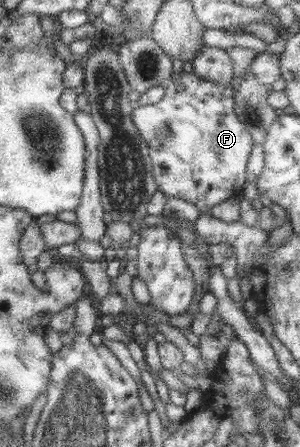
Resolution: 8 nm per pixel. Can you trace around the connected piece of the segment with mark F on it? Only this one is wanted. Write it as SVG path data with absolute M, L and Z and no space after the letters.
M187 66L174 73L167 84L165 97L158 104L140 104L133 119L149 144L161 190L167 197L182 198L206 213L244 188L255 138L236 114L234 87L212 82Z

